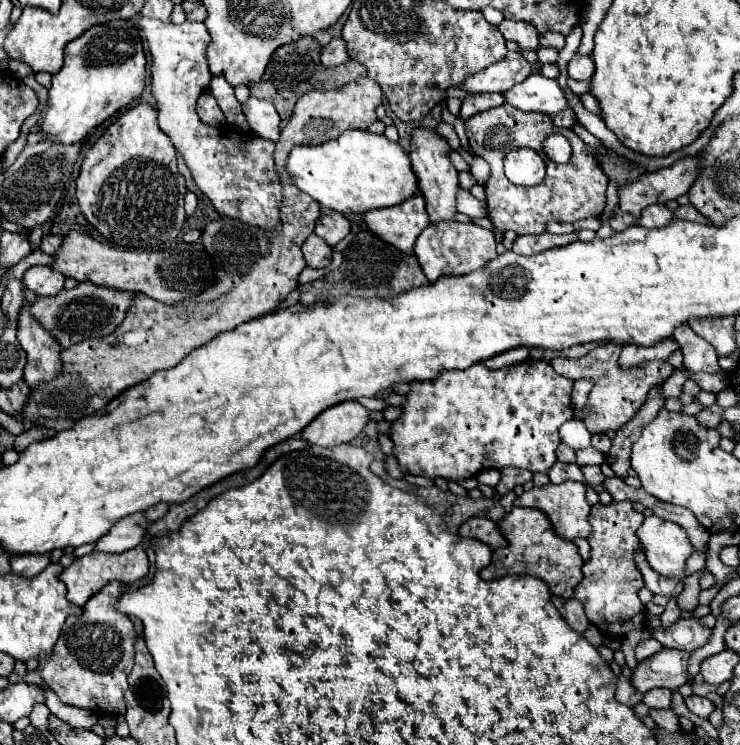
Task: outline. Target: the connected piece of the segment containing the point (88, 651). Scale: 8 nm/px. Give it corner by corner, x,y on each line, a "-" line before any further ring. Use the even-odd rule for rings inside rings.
111,581
87,601
81,617
69,617
63,625
59,641
53,647
53,653
39,661
39,675
65,705
109,715
125,713
123,695
129,687
127,675
133,669
137,635
131,619
115,611
119,585
119,581

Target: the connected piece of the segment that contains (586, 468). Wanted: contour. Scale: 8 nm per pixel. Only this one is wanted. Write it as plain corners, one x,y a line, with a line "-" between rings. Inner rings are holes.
583,465
581,471
583,471
583,475
585,475
585,483
591,485
591,487
601,485
601,483
605,481
605,475
601,473
599,465

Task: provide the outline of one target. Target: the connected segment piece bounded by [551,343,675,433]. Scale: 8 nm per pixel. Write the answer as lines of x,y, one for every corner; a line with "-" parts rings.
607,343
607,345
597,345
595,349
591,349
587,355
579,357
579,359
563,359
557,357
551,361
553,369
569,379
589,379
593,381
593,389
589,393
587,399
587,407
583,411
575,411
575,419
583,421
589,433
605,433
605,431
617,431
623,423
631,421
633,415
639,411
639,407
643,405
643,401
647,399
647,393
661,385
667,377
673,375
673,367
667,361
646,361
641,363
639,367
633,367
629,371
619,369
617,359
621,353
621,345
617,343

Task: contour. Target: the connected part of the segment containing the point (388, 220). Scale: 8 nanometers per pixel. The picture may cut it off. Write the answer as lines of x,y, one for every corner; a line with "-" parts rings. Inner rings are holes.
419,193
399,205
365,213
367,229
405,253
413,253
415,239
429,223
425,201

